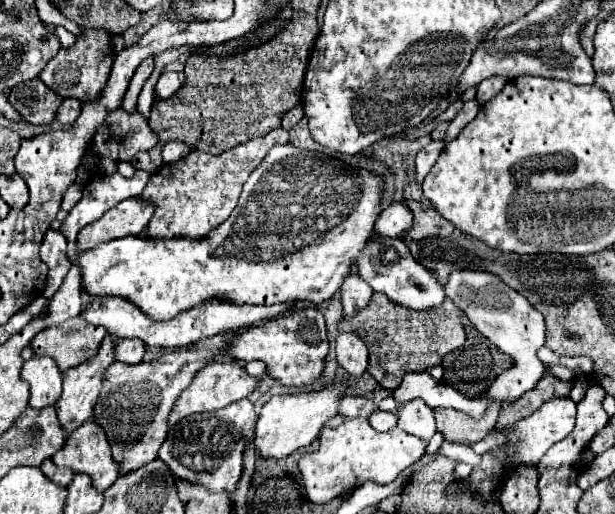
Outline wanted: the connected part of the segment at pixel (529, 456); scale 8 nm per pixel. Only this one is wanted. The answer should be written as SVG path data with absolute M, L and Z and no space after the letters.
M556 397L546 401L536 413L532 413L530 417L524 417L522 421L518 421L516 425L508 425L502 431L492 431L484 439L474 443L472 449L482 455L490 449L499 448L504 445L508 449L508 453L512 453L514 461L518 465L526 465L526 467L534 467L542 455L558 441L562 441L572 429L574 429L574 421L576 421L576 403L570 397Z

